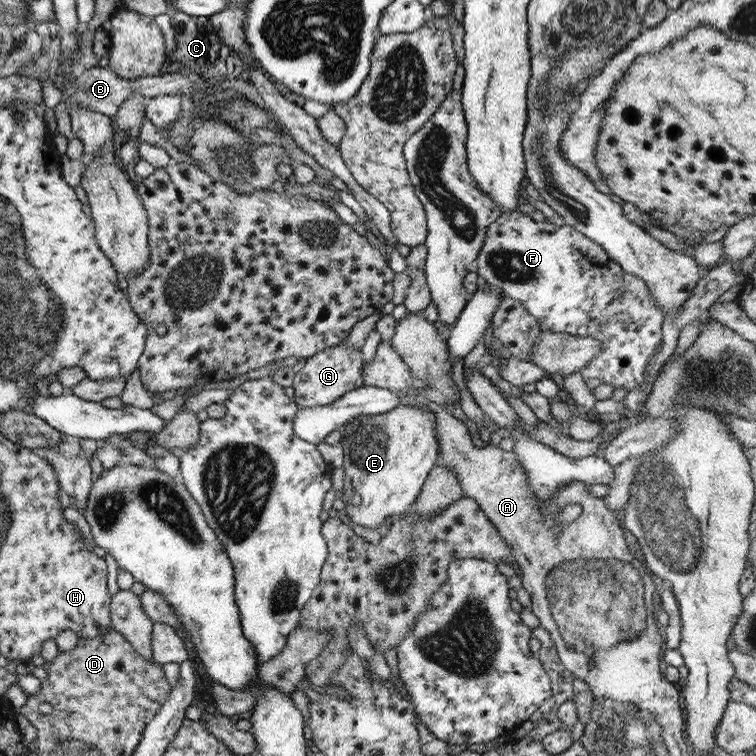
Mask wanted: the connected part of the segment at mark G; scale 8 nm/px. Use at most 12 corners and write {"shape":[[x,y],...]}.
{"shape":[[343,341],[305,359],[291,383],[301,409],[363,385],[359,349]]}

